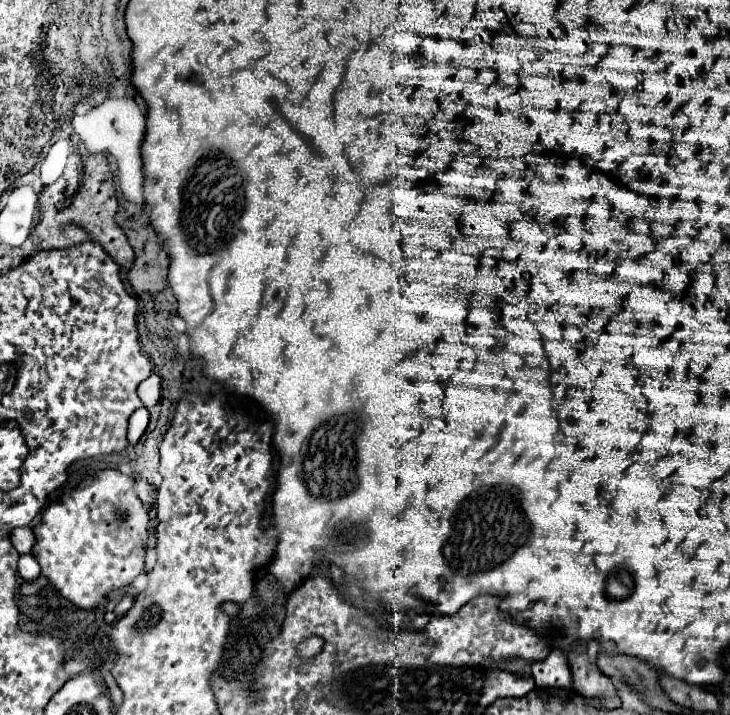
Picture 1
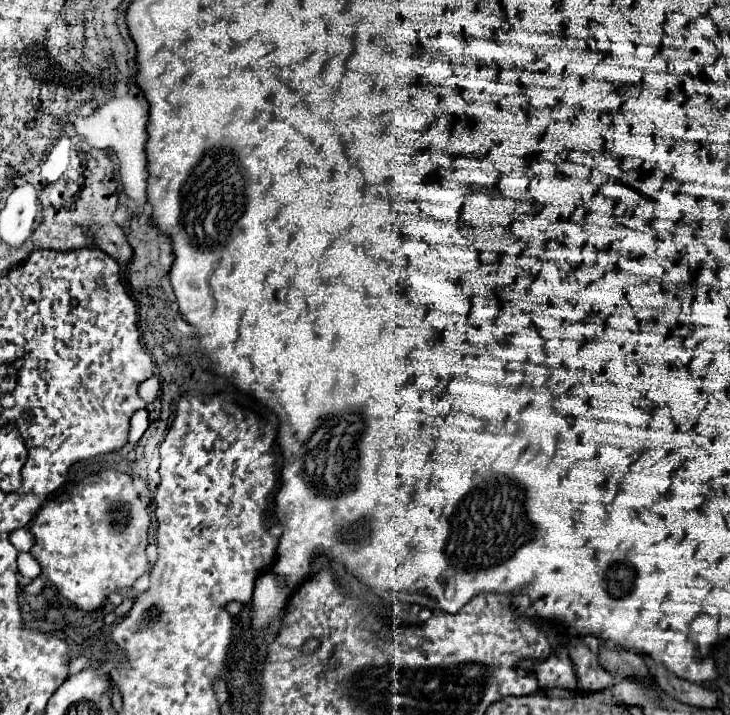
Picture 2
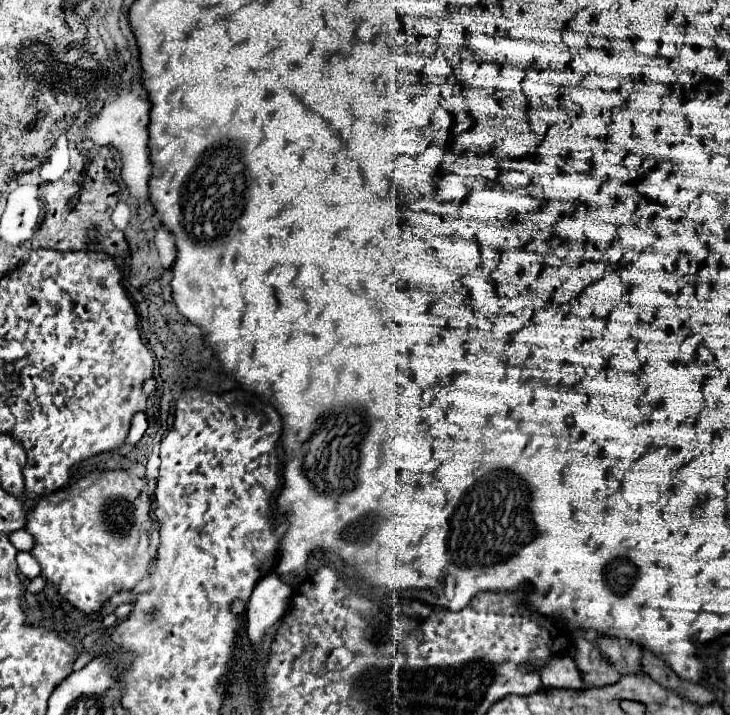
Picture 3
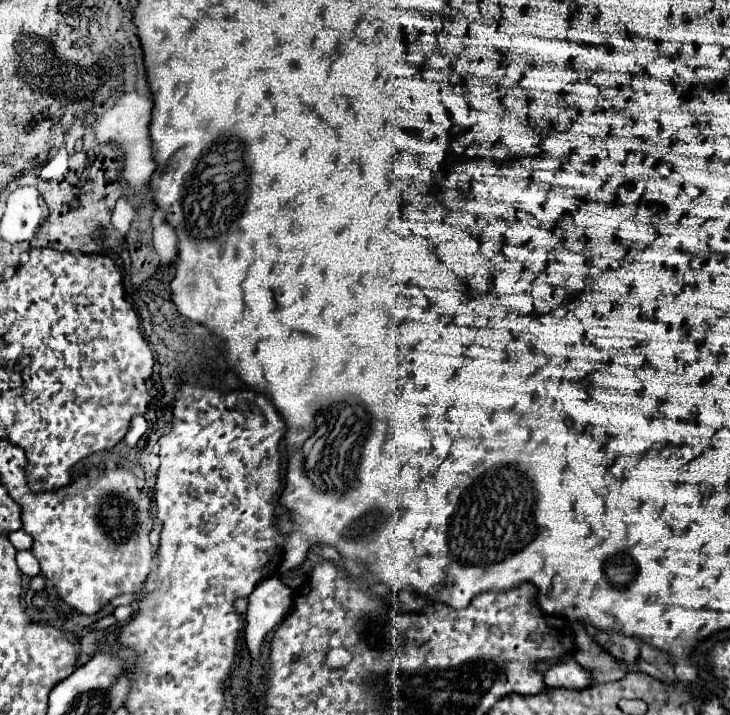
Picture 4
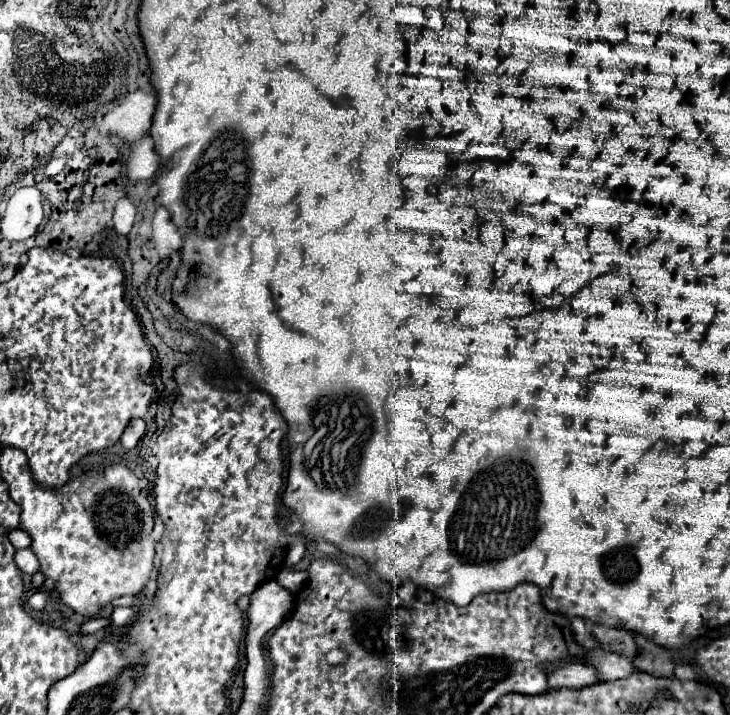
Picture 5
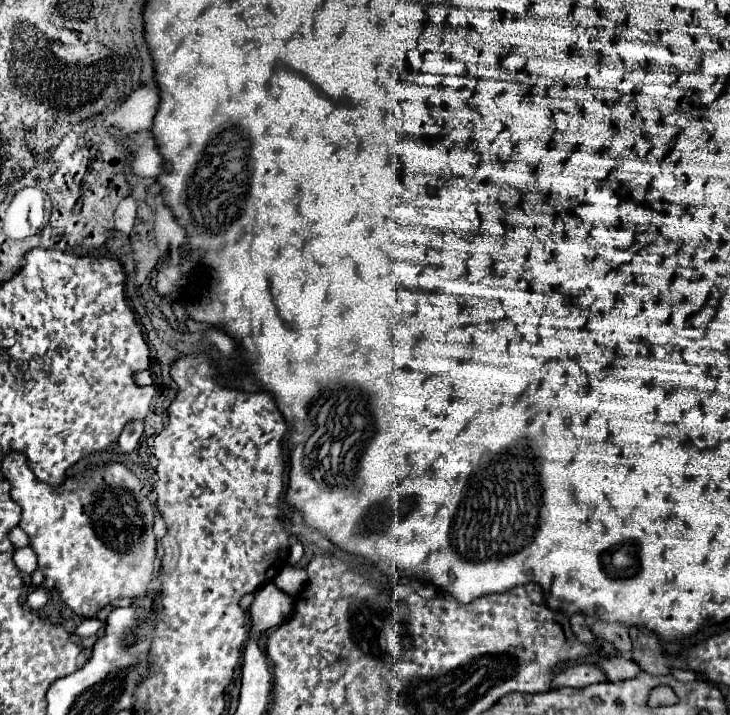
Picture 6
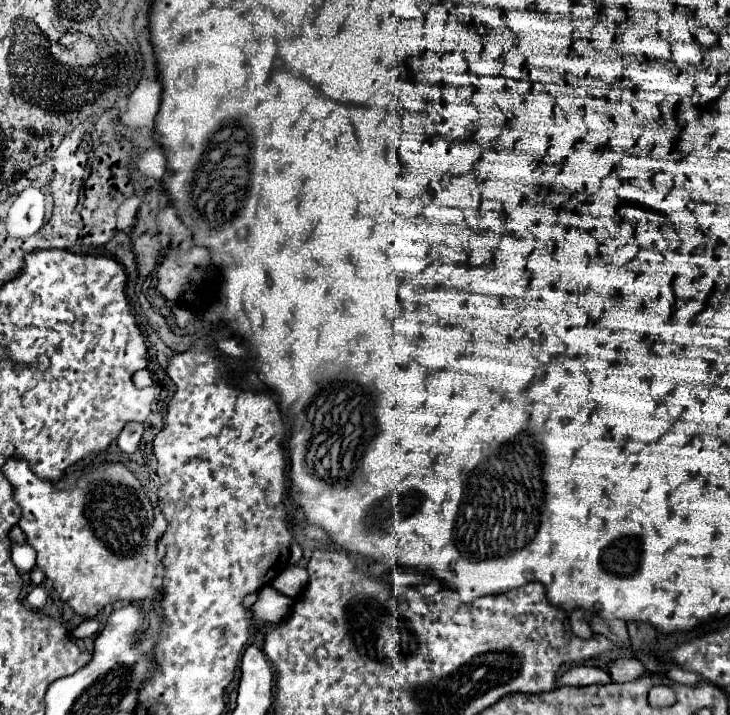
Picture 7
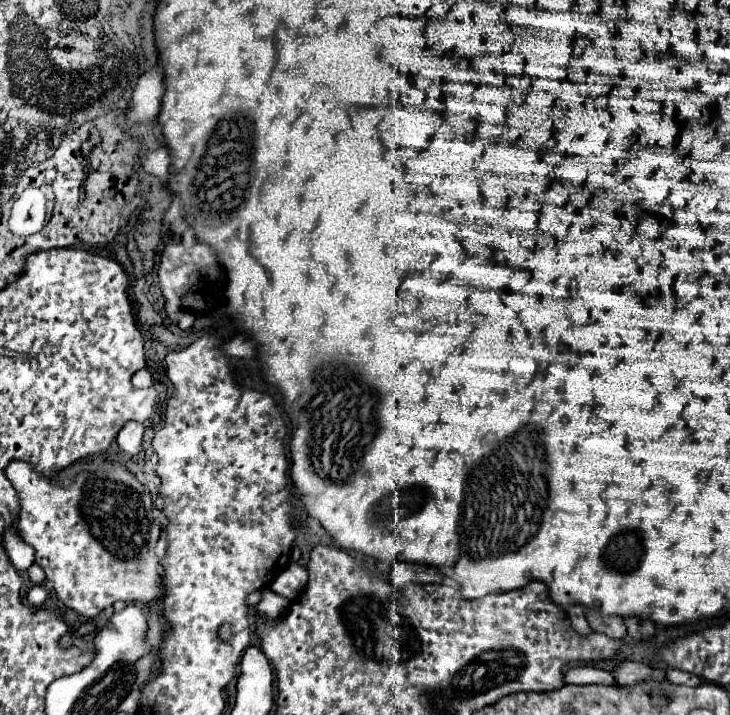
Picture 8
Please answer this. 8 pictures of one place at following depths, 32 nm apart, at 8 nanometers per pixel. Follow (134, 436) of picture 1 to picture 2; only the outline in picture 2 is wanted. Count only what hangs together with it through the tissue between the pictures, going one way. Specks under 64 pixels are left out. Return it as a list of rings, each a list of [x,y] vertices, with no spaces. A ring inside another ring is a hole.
[[[138,410],[134,412],[134,416],[130,418],[130,434],[128,434],[128,442],[130,444],[136,444],[142,434],[146,432],[148,428],[148,412],[146,410]]]

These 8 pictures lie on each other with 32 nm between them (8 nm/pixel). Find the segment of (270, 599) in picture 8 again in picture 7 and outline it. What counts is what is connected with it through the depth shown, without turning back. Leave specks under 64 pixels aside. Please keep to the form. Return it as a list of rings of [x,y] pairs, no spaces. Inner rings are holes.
[[[264,586],[258,592],[258,600],[252,604],[252,616],[258,628],[268,626],[268,624],[276,624],[280,622],[292,608],[292,598],[280,594],[278,590],[274,590],[272,586]]]

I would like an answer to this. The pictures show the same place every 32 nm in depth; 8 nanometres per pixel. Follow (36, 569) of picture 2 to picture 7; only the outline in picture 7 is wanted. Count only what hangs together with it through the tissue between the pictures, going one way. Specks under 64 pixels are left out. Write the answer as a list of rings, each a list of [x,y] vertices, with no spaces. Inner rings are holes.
[[[12,544],[12,560],[20,572],[32,572],[36,566],[36,552],[28,544]]]

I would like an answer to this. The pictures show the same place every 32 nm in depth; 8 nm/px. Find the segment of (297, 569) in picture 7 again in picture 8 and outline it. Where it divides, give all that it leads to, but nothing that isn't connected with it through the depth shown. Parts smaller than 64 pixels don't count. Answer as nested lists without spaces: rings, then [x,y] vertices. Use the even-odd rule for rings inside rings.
[[[291,562],[270,585],[270,589],[281,596],[294,600],[300,596],[308,581],[306,568]]]

